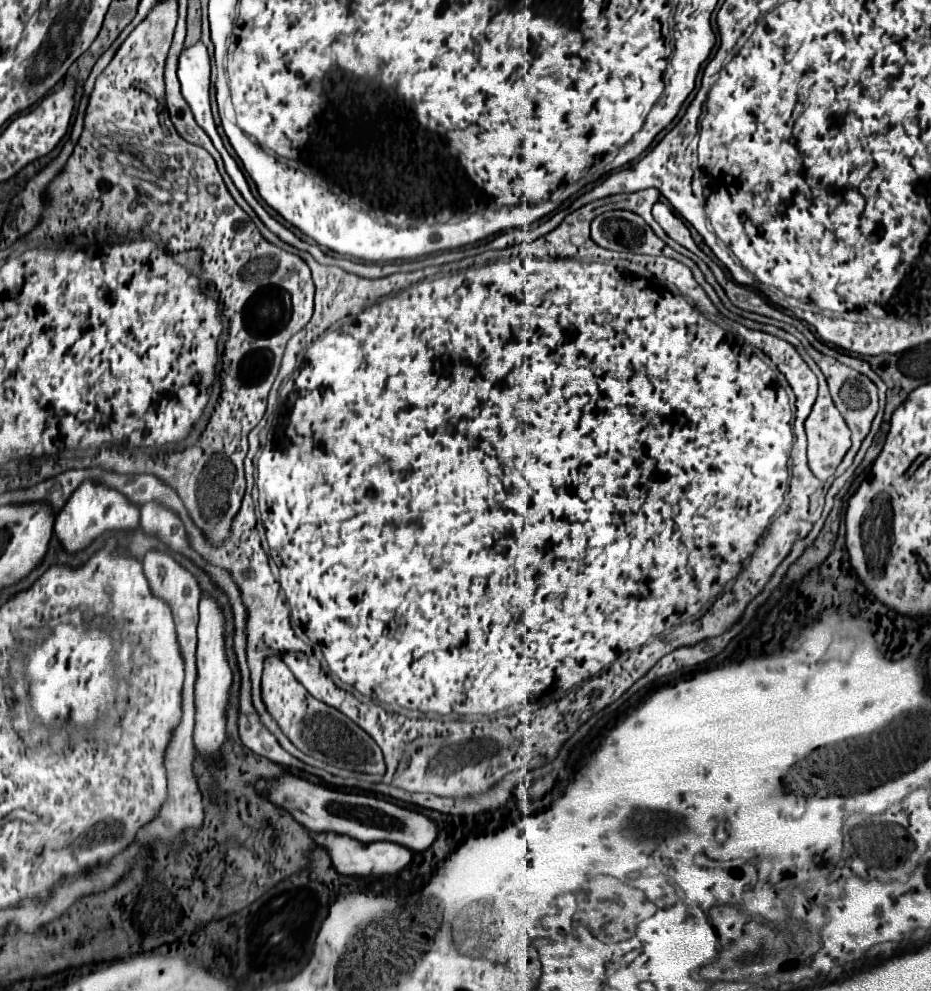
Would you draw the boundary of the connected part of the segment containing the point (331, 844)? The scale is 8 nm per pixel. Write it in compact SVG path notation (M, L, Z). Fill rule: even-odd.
M312 833L314 841L330 851L332 863L338 873L342 875L356 875L356 877L382 877L382 875L396 875L404 871L410 863L410 849L390 843L390 841L378 841L378 843L360 843L346 835L336 833Z

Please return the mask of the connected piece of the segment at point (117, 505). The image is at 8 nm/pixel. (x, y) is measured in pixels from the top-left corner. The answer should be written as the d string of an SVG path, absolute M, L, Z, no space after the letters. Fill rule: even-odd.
M86 479L82 481L76 491L70 495L66 505L58 511L54 531L60 537L62 545L66 551L74 553L78 549L84 549L92 539L106 531L126 531L126 529L136 529L140 521L140 507L134 505L134 501L126 501L122 493L116 489L110 489L106 483Z

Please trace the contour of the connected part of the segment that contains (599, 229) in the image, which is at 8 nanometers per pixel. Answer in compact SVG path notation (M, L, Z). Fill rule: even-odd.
M606 211L598 215L592 221L592 241L610 251L672 257L672 249L632 211Z

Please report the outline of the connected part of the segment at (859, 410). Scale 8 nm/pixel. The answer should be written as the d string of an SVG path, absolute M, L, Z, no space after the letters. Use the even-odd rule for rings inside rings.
M804 339L804 347L806 347L808 355L816 361L816 365L820 367L820 371L824 373L824 377L826 377L826 381L828 381L828 387L830 387L830 395L832 395L832 399L834 399L834 405L838 407L840 415L844 417L844 421L846 421L851 431L852 445L850 451L846 453L844 461L842 461L840 467L838 467L838 475L840 475L842 471L846 471L846 469L852 465L854 455L856 455L856 451L860 449L862 439L870 432L870 429L862 429L862 425L870 425L871 428L872 421L878 412L879 399L877 387L866 375L862 375L862 373L858 373L858 371L854 371L854 369L842 365L842 363L840 363L838 359L834 359L834 357L828 357L828 355L822 355L820 351L816 351L806 339ZM870 413L872 413L872 415L870 415ZM870 417L872 417L872 421L870 421ZM858 429L862 429L862 437L858 437Z

